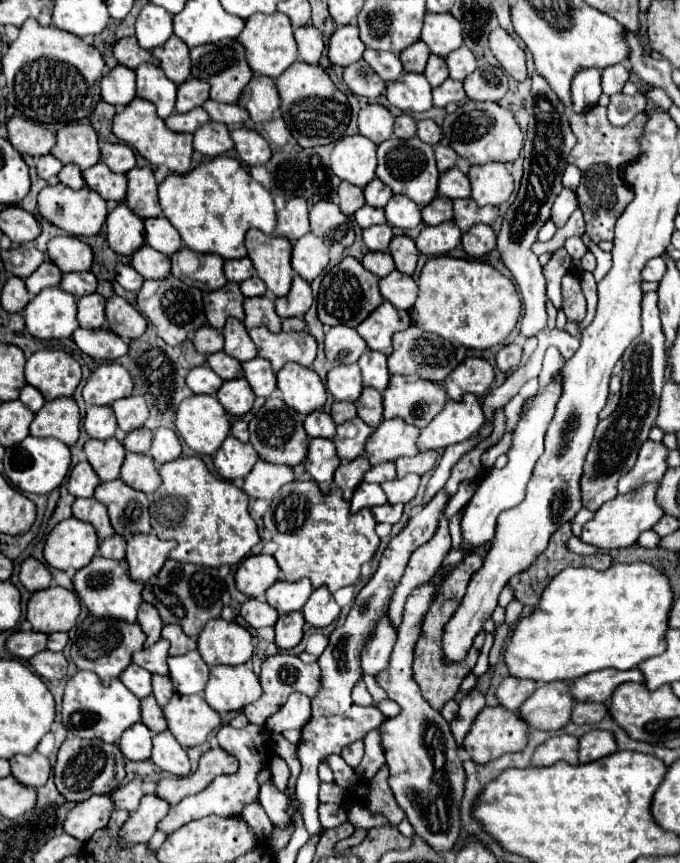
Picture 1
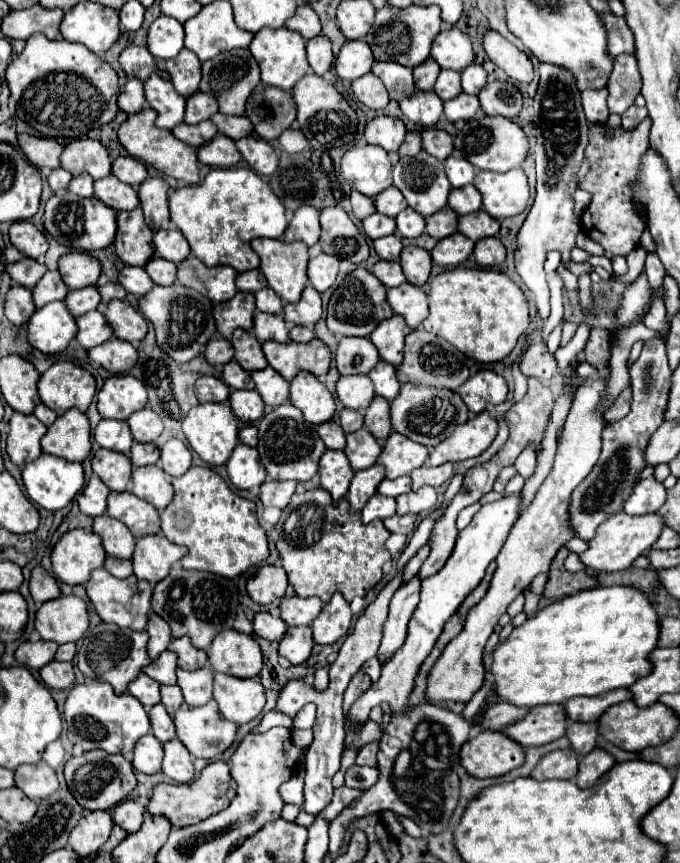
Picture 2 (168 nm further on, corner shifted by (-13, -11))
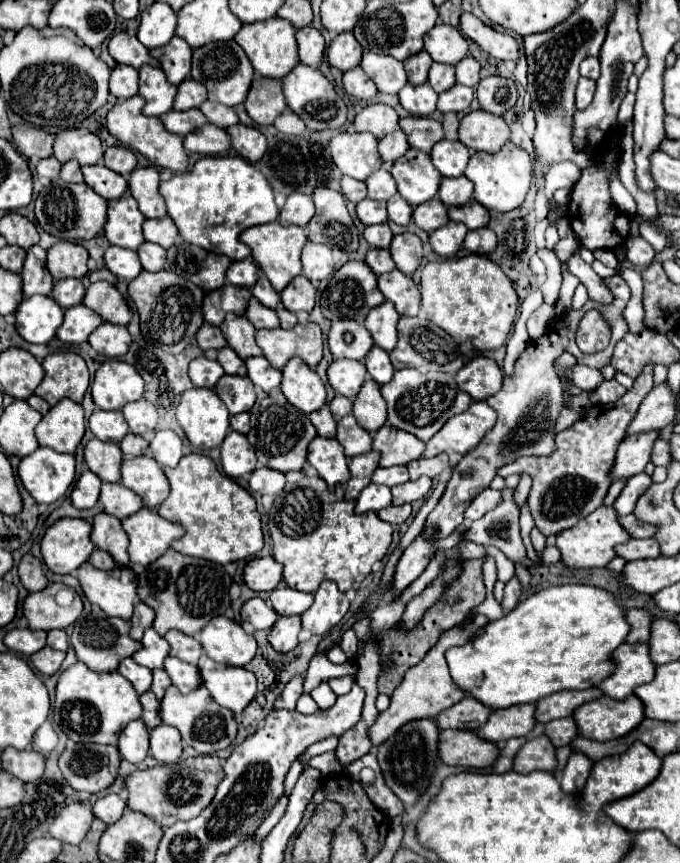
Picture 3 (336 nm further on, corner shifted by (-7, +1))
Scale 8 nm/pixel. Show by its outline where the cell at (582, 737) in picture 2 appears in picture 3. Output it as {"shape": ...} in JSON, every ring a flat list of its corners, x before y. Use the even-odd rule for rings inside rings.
{"shape":[[565,717,565,719,555,719,547,723,547,731,545,735,551,739,551,743,555,747,563,747,569,745,575,737,577,737,577,725,573,717]]}

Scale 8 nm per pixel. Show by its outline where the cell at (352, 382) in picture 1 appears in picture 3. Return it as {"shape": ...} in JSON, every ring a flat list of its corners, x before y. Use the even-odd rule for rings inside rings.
{"shape":[[337,359,327,369,329,385,339,395,345,395,349,399,355,399,355,395,361,389,361,383,365,381,365,377,367,377,367,371,365,371,365,365,361,361]]}

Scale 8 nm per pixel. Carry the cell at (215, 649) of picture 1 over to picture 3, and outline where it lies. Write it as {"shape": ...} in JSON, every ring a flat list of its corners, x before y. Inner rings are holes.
{"shape":[[225,615,211,619,199,637,203,651,217,663,245,667,251,663,257,651,257,643,247,635,241,625]]}

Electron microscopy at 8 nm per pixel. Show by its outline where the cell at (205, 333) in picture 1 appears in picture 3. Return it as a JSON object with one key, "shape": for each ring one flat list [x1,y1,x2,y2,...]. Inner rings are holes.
{"shape":[[203,323,201,331,197,331,197,345,207,351,207,349,223,349,225,347,225,337,219,327]]}

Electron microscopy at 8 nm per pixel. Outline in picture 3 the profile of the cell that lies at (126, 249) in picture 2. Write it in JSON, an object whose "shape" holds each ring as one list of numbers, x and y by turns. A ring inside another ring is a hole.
{"shape":[[127,191,125,197,109,201,109,219,105,225,105,237,111,245,125,247,137,251,137,247,145,241,141,233,145,217,137,207,137,201]]}

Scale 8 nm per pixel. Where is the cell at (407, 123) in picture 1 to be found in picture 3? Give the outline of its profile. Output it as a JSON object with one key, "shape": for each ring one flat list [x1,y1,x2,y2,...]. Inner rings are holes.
{"shape":[[397,129,395,133,391,133,379,141,379,155,383,161,395,161,401,155,405,155,407,149,409,149,407,135,401,129]]}

